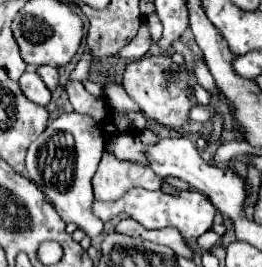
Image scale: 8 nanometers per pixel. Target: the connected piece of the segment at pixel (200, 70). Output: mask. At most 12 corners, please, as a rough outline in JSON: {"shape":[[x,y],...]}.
{"shape":[[203,61],[195,63],[195,77],[209,93],[217,93],[215,81]]}

